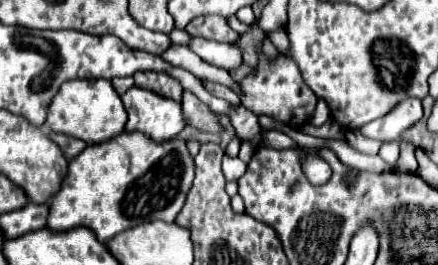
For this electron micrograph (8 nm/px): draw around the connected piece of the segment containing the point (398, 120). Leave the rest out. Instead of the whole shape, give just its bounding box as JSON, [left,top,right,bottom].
[360,97,422,141]

